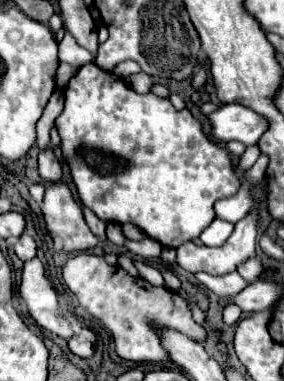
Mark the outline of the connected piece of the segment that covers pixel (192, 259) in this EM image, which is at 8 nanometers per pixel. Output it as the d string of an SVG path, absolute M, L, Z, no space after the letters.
M255 202L253 210L235 224L231 238L223 246L209 248L209 246L195 246L193 242L181 244L177 248L177 264L187 272L205 270L215 276L221 276L225 272L235 272L235 268L243 260L255 256L257 220L259 212Z

